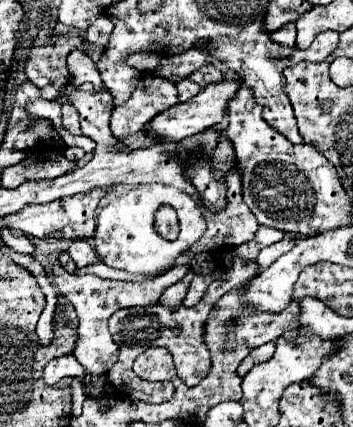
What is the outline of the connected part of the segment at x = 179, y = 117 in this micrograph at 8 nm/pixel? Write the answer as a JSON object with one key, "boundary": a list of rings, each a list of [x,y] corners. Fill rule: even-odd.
{"boundary":[[[223,78],[221,82],[217,84],[209,84],[205,86],[195,98],[191,98],[189,102],[185,104],[175,104],[173,108],[157,114],[151,122],[149,122],[149,132],[161,140],[171,140],[171,142],[179,142],[183,138],[189,138],[189,136],[195,136],[211,126],[217,126],[227,110],[227,104],[229,100],[235,98],[237,94],[237,88],[239,88],[239,82],[237,80],[231,80],[231,78]]]}

